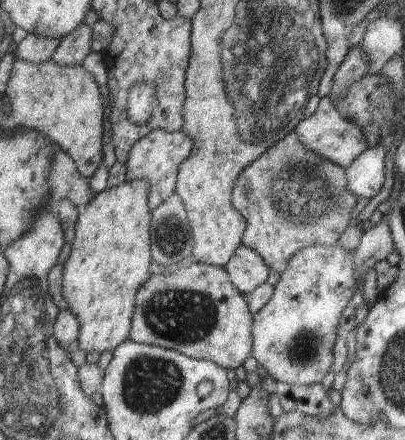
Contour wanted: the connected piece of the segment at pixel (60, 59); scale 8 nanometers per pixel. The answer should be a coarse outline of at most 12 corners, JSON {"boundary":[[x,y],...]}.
{"boundary":[[78,24],[58,44],[51,60],[78,66],[91,52],[92,29]]}

